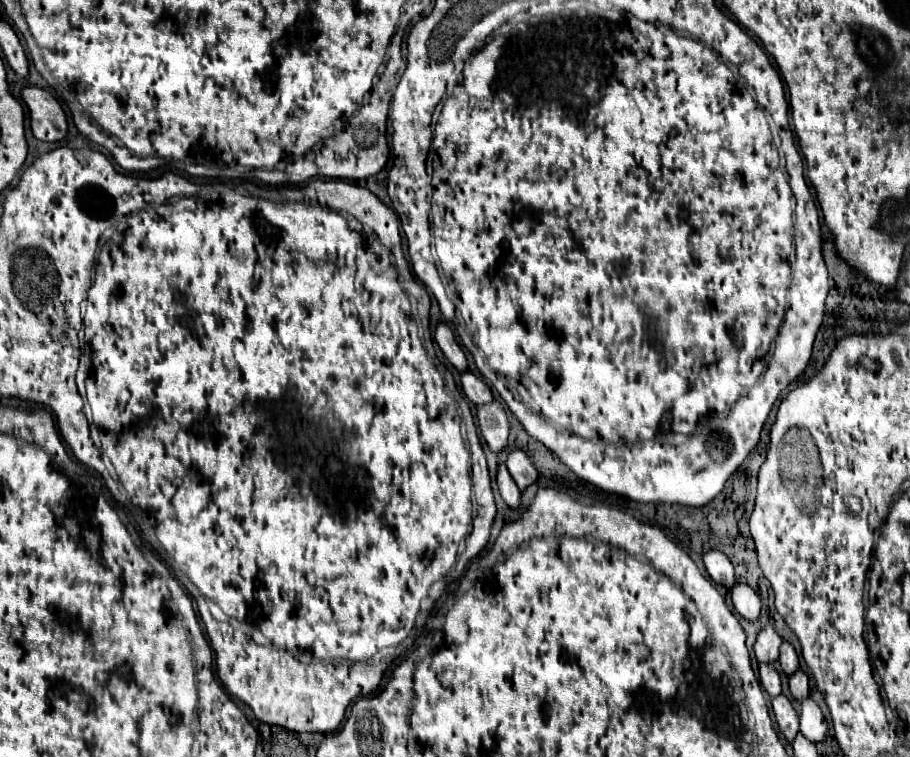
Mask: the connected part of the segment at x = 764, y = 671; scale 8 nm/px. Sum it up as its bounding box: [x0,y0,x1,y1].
[758,665,780,697]

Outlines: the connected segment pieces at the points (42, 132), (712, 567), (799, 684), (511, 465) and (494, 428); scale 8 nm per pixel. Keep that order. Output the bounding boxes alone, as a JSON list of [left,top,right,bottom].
[[22,87,68,141],[704,551,736,589],[790,671,810,701],[506,451,538,491],[478,401,510,453]]

